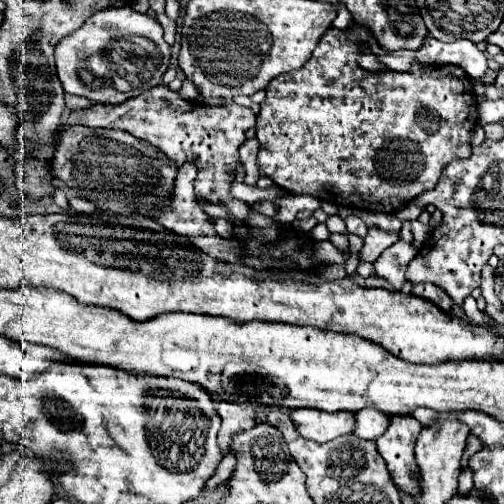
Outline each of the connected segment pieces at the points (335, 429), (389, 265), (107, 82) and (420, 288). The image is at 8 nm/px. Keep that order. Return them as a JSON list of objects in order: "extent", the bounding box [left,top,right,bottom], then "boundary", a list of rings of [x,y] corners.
[{"extent":[289,408,353,442],"boundary":[[[295,408],[289,410],[289,416],[297,428],[297,432],[313,442],[329,442],[341,434],[347,434],[353,430],[353,414],[351,412],[323,412],[323,410],[311,410],[311,408]]]},{"extent":[375,240,417,290],"boundary":[[[397,240],[393,246],[389,246],[375,262],[375,272],[385,278],[395,290],[401,290],[403,282],[405,282],[405,272],[407,272],[407,264],[415,258],[417,248],[413,246],[413,242],[403,242]]]},{"extent":[55,6,171,104],"boundary":[[[109,6],[93,14],[83,22],[83,26],[65,38],[61,38],[55,46],[55,60],[57,60],[57,76],[63,84],[63,90],[67,94],[89,98],[95,104],[119,104],[127,98],[133,98],[135,94],[143,94],[143,90],[149,90],[157,84],[161,84],[161,78],[169,66],[171,58],[171,46],[163,38],[161,24],[131,6]]]},{"extent":[411,284,453,312],"boundary":[[[415,284],[411,292],[415,292],[415,296],[421,296],[421,298],[427,298],[427,300],[435,302],[439,308],[443,308],[447,312],[453,306],[451,298],[443,290],[439,290],[439,286],[433,286],[433,284]]]}]

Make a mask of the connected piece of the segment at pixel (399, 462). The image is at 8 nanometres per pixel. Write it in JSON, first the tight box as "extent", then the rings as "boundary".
{"extent":[377,416,423,496],"boundary":[[[389,416],[387,430],[377,438],[377,450],[387,462],[393,482],[411,496],[419,492],[413,448],[423,426],[413,416]]]}

